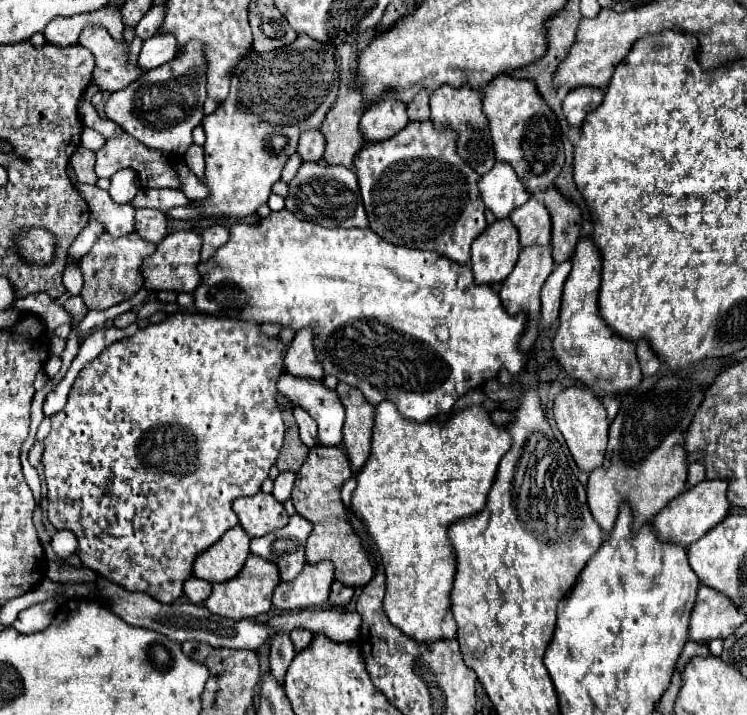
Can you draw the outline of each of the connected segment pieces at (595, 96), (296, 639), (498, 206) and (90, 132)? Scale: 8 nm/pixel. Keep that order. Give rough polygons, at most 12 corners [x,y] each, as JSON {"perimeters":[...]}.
{"perimeters":[[[575,88],[563,100],[563,116],[579,128],[603,100],[599,88]],[[303,628],[293,630],[291,636],[295,652],[311,644],[313,634]],[[505,162],[479,178],[483,204],[497,220],[529,200]],[[93,128],[83,130],[81,146],[97,152],[103,138]]]}

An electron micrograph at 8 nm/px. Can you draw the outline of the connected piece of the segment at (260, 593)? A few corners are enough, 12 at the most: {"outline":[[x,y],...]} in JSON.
{"outline":[[251,554],[203,604],[231,620],[269,612],[277,566]]}

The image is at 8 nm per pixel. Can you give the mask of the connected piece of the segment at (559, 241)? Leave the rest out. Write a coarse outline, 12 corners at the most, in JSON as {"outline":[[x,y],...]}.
{"outline":[[555,186],[543,194],[551,214],[555,264],[567,262],[579,242],[581,212]]}

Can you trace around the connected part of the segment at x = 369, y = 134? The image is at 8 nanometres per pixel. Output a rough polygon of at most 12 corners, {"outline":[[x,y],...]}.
{"outline":[[385,94],[365,108],[359,128],[377,144],[407,126],[405,104]]}

